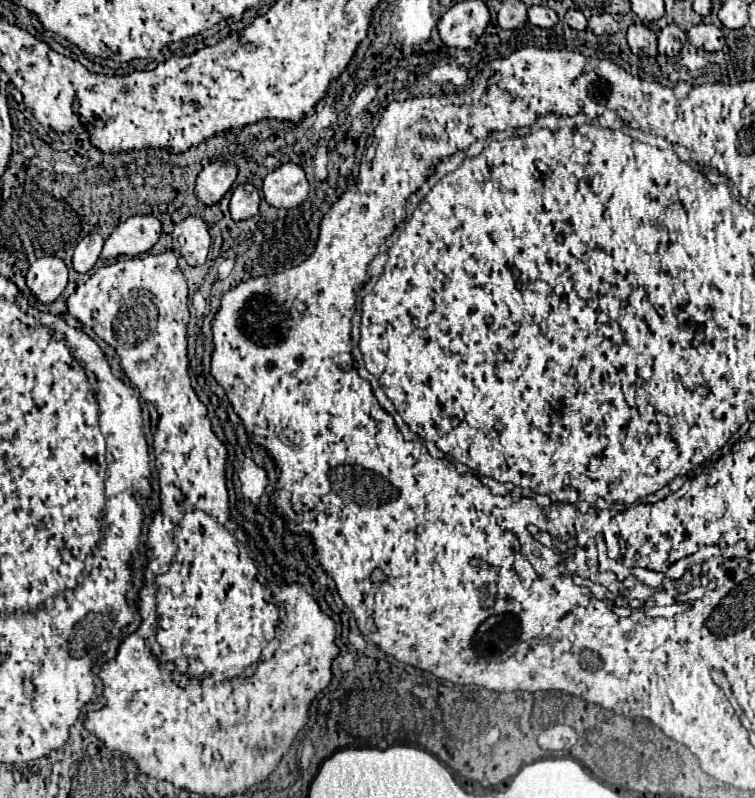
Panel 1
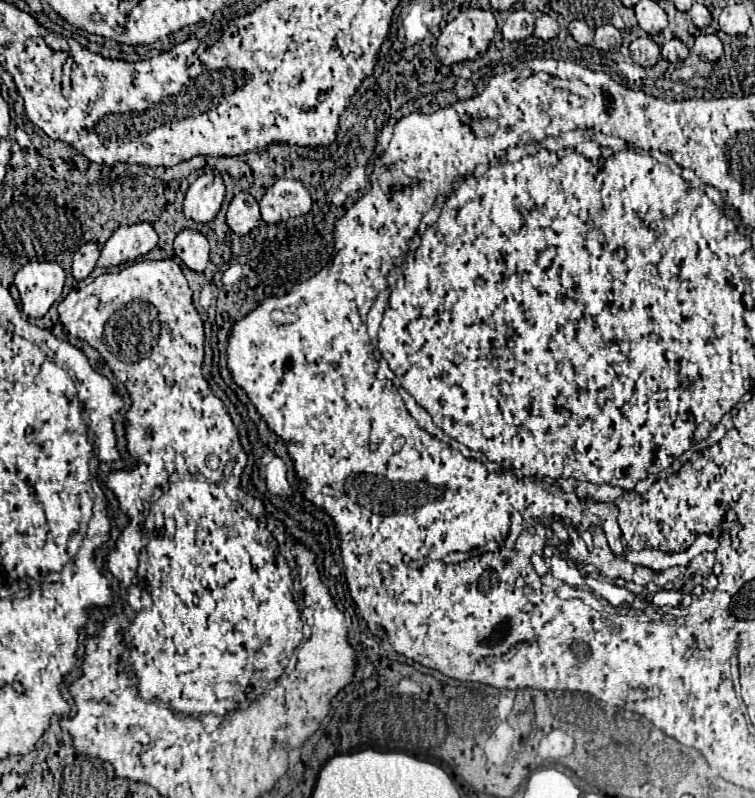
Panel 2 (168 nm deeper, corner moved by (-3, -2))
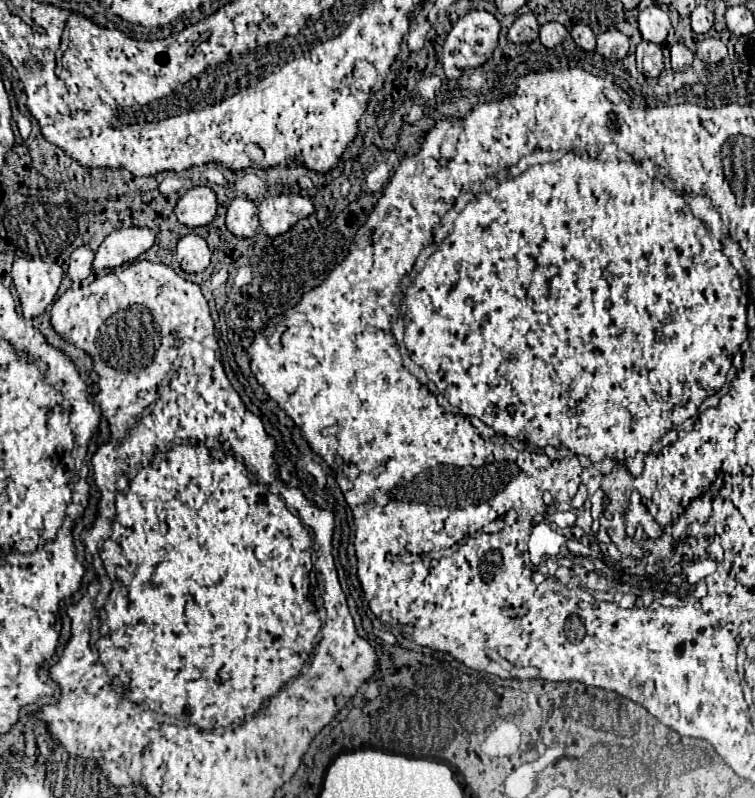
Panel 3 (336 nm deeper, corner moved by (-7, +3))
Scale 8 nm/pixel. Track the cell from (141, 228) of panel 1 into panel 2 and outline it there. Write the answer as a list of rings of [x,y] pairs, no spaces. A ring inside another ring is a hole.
[[[150,223],[124,225],[114,231],[114,235],[106,241],[100,251],[98,267],[116,267],[120,263],[136,261],[146,255],[158,243],[158,233]]]

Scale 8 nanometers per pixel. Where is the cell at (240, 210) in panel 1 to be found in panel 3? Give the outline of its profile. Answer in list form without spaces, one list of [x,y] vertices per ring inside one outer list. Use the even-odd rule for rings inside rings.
[[[234,198],[228,206],[226,214],[226,228],[236,238],[252,238],[258,234],[258,208],[248,198]]]

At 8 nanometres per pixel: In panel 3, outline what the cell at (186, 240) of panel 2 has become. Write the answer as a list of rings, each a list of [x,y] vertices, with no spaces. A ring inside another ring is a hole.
[[[196,234],[180,238],[176,246],[176,260],[184,272],[204,272],[210,264],[210,250],[206,240]]]

